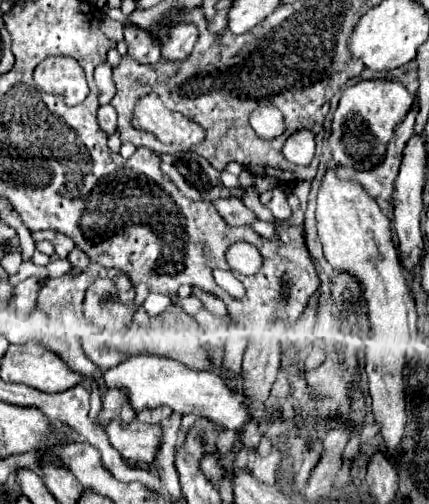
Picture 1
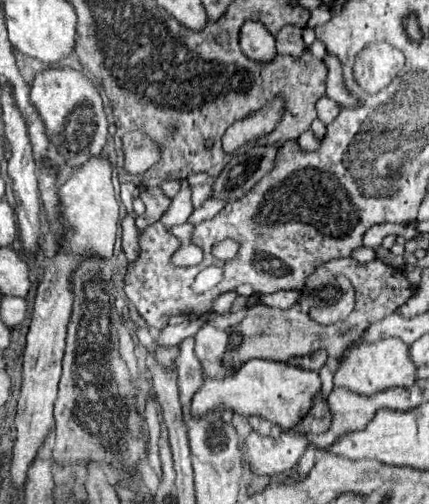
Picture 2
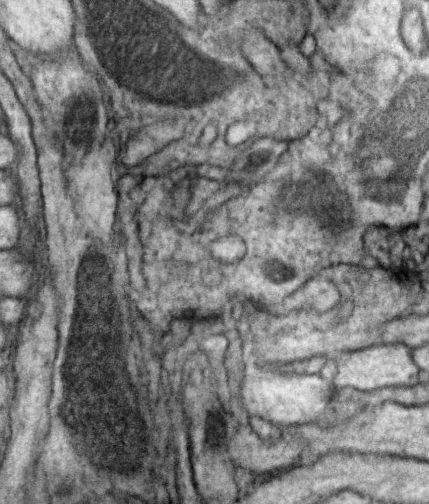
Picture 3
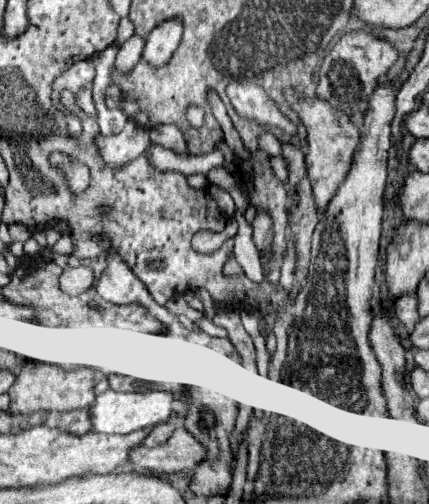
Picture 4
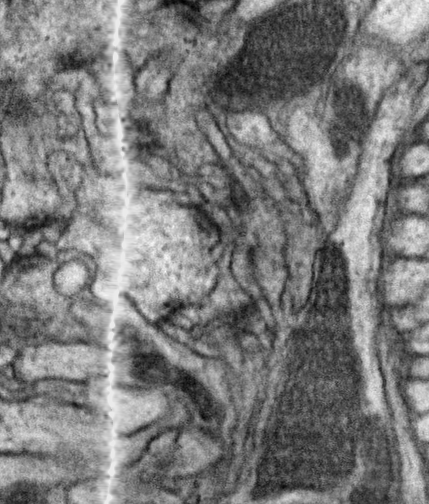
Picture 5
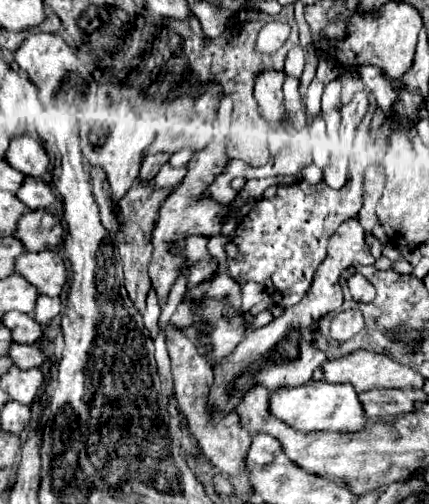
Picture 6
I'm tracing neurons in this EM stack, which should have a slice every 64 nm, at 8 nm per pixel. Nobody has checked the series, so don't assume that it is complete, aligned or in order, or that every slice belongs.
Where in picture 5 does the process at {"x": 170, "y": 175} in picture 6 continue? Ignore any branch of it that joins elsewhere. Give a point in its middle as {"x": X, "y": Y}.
{"x": 271, "y": 189}

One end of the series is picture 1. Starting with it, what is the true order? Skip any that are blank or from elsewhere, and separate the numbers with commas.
1, 2, 3, 4, 5, 6

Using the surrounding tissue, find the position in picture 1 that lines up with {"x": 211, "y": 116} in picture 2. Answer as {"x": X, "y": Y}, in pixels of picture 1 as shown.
{"x": 221, "y": 112}

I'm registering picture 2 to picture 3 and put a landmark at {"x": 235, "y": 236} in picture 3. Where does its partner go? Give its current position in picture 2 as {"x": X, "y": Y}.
{"x": 232, "y": 239}

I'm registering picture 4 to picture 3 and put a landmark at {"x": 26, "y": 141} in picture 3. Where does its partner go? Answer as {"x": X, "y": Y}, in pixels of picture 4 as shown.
{"x": 401, "y": 115}

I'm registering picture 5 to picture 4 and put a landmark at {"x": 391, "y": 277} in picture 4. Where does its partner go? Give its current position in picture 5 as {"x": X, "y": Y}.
{"x": 394, "y": 293}

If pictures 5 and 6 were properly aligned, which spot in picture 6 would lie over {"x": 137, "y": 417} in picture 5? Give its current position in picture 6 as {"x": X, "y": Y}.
{"x": 295, "y": 413}

